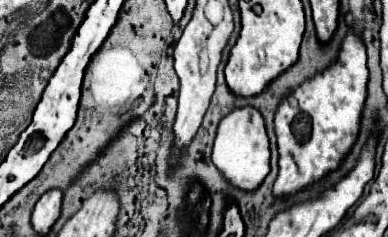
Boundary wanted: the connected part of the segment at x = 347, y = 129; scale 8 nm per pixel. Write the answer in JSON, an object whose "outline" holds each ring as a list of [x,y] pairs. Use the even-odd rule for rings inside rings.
{"outline":[[[350,28],[342,40],[340,54],[334,64],[322,70],[322,74],[292,88],[278,104],[274,114],[274,128],[278,138],[278,178],[274,182],[274,194],[292,194],[304,186],[320,180],[326,172],[338,168],[340,160],[350,152],[358,138],[360,114],[366,100],[368,68],[364,42]]]}

